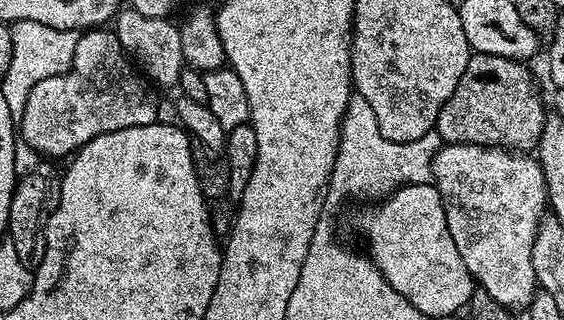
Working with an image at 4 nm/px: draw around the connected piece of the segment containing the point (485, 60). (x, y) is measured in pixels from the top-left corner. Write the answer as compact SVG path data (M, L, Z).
M471 54L460 85L440 109L436 130L443 144L471 143L481 147L505 147L515 153L530 153L544 133L548 108L542 104L525 62L495 55Z

